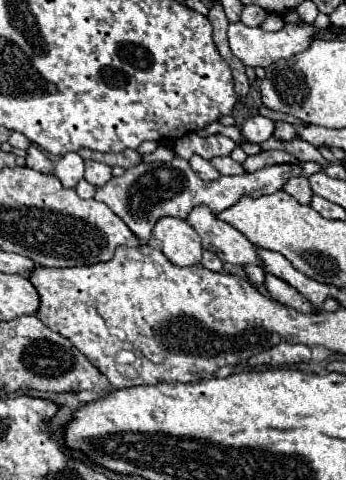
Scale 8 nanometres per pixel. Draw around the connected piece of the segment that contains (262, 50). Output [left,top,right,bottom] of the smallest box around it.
[227,22,319,68]

